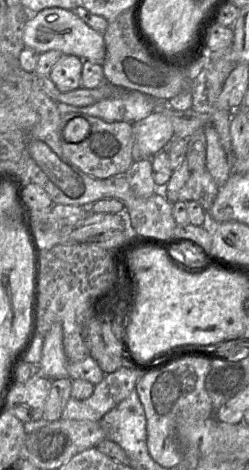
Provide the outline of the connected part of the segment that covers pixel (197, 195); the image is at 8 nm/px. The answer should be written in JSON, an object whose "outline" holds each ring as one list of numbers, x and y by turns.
{"outline":[[207,171,190,173,186,184,177,192,175,201,197,201,206,212,212,207,218,193,218,186]]}

